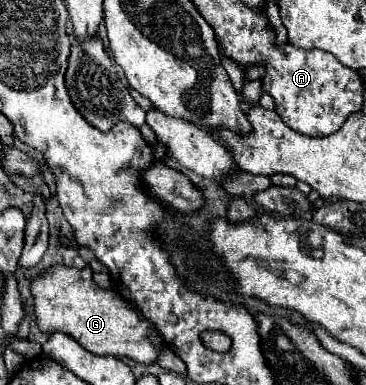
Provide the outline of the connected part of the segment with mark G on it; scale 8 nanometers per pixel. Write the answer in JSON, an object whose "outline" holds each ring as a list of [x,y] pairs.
{"outline":[[[54,264],[32,280],[30,294],[34,298],[34,314],[40,332],[68,334],[92,354],[128,356],[136,362],[150,364],[158,358],[158,352],[164,346],[158,330],[142,318],[132,302],[126,302],[114,290],[102,290],[94,284],[90,268],[78,270]]]}

